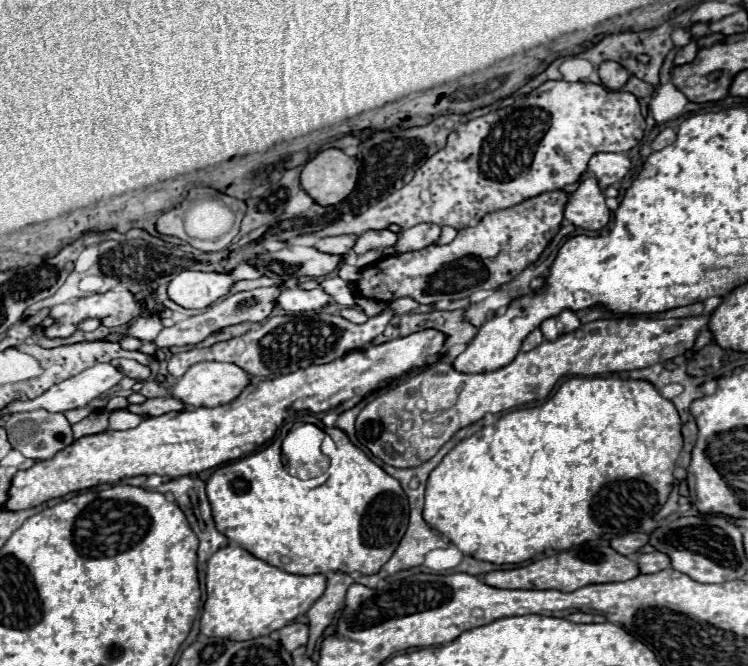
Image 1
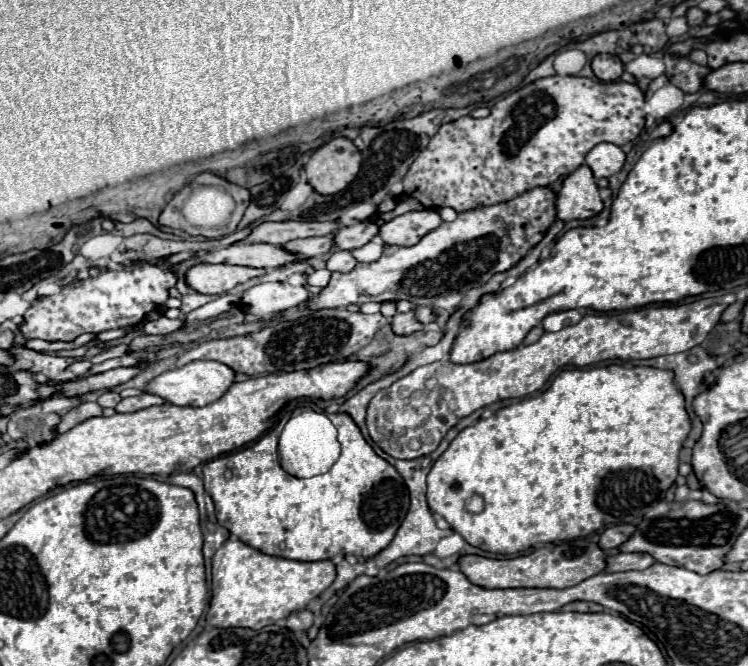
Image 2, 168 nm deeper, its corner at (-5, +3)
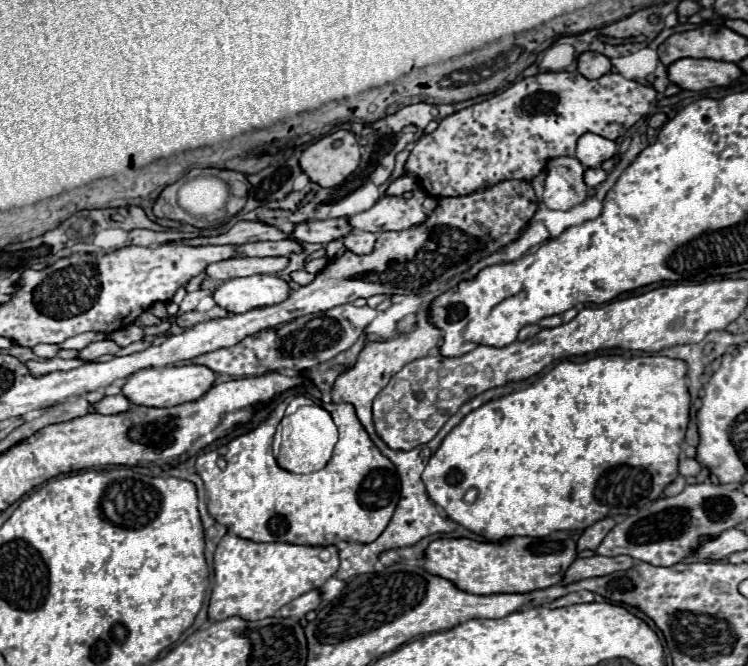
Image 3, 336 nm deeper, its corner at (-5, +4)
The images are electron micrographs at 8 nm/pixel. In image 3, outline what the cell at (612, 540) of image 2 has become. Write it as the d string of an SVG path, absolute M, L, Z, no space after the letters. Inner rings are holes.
M605 517L605 519L593 523L591 527L587 527L587 529L581 533L579 541L577 541L577 549L579 549L579 551L583 551L583 549L595 551L597 545L601 543L601 539L613 529L613 525L615 525L615 521L613 521L611 517Z

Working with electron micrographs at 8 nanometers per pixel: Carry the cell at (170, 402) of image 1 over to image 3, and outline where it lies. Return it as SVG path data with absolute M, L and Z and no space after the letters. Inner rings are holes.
M113 395L113 397L103 397L101 401L91 405L97 413L101 415L115 415L115 413L123 413L131 407L131 403L123 397L123 395Z

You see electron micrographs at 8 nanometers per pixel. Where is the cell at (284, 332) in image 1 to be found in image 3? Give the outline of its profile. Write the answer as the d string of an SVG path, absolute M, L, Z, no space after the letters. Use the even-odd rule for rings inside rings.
M351 303L333 307L329 311L305 315L301 319L289 321L281 327L267 329L267 333L245 337L241 343L225 349L217 349L205 355L199 355L187 363L205 365L213 373L225 373L233 377L249 377L249 375L263 375L267 371L279 371L289 369L291 373L301 373L305 369L315 367L321 361L331 359L333 355L349 349L365 331L365 327L377 317L377 311L369 305L355 307ZM321 351L321 355L317 355ZM323 353L327 353L323 357Z

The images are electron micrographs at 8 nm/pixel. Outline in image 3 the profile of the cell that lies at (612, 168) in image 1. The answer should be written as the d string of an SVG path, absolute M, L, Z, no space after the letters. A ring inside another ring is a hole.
M583 133L577 141L575 157L583 167L599 167L605 159L611 159L617 153L615 141L609 141L595 133Z

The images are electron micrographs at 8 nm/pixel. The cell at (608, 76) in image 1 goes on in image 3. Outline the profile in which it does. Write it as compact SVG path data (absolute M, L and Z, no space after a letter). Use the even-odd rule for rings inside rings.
M587 51L577 57L577 71L587 79L599 79L611 71L611 61L601 53Z

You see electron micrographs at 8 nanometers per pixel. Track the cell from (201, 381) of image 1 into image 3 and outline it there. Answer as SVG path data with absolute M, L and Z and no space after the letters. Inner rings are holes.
M183 365L183 367L161 367L139 369L129 375L121 393L135 405L145 407L171 407L177 403L187 403L199 399L215 381L215 373L201 365Z

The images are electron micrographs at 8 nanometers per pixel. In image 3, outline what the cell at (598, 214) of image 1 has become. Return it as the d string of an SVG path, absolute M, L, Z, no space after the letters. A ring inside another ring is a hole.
M555 157L545 165L545 191L541 201L549 209L571 209L587 199L587 185L583 181L585 167L575 157Z

